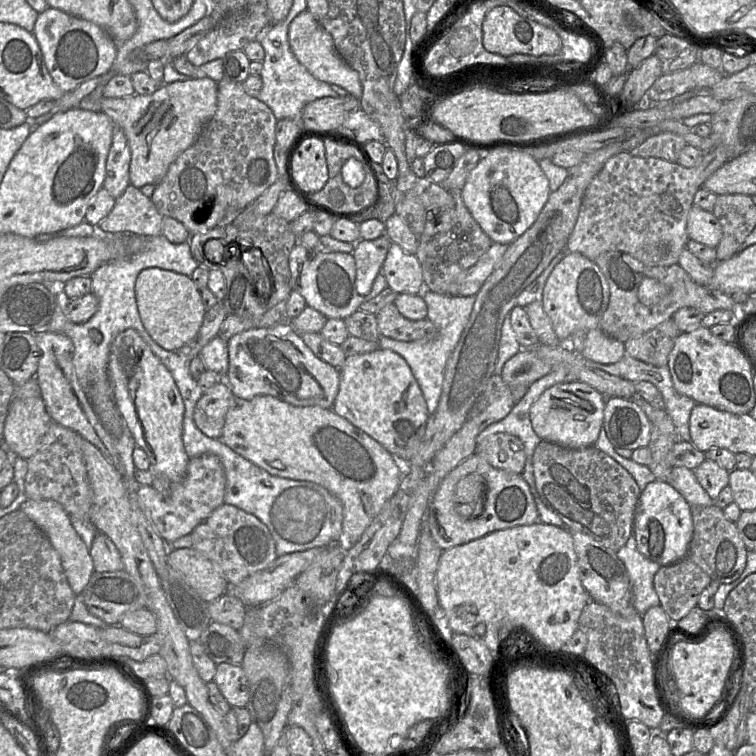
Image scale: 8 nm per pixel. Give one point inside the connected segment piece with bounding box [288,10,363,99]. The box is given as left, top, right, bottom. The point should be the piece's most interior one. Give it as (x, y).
(312, 45)

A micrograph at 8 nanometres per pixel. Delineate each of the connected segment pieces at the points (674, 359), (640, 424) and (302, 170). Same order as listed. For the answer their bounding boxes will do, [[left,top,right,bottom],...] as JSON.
[[668,325,755,413],[603,397,651,450],[293,139,328,195]]

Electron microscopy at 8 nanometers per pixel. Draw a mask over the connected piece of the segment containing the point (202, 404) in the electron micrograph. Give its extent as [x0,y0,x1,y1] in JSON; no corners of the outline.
[193,380,238,439]

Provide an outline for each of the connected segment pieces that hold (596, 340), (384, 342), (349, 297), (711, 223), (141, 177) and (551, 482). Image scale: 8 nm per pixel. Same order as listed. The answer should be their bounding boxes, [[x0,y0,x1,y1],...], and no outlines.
[[580,327,624,364],[379,288,476,415],[289,244,387,320],[686,205,722,248],[100,77,218,188],[533,440,641,552]]

